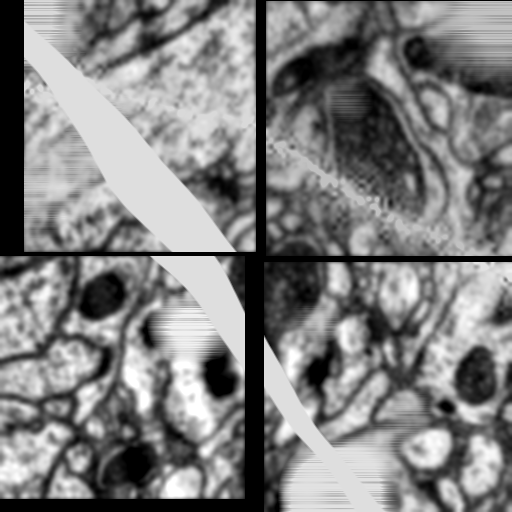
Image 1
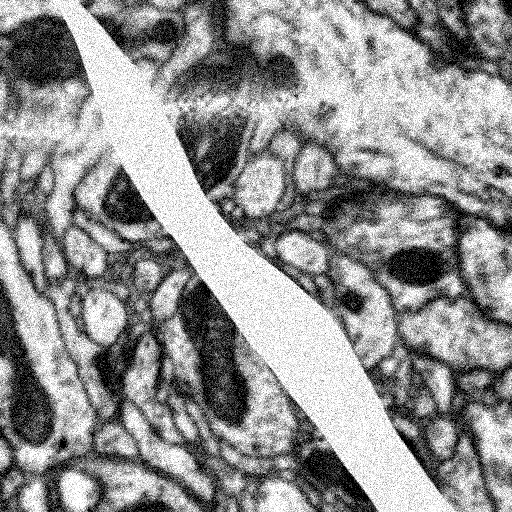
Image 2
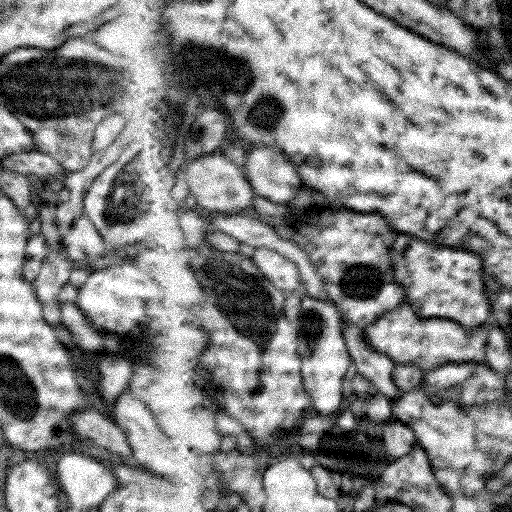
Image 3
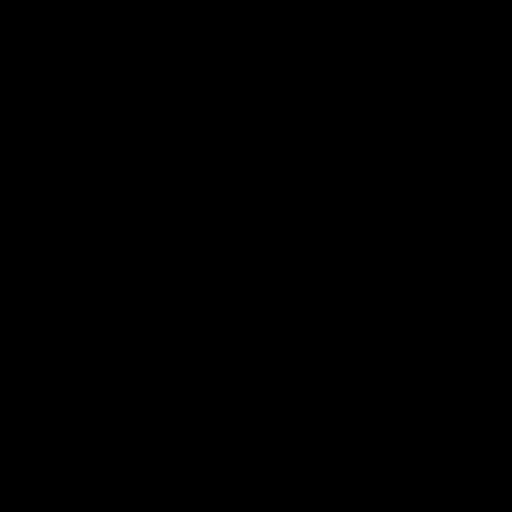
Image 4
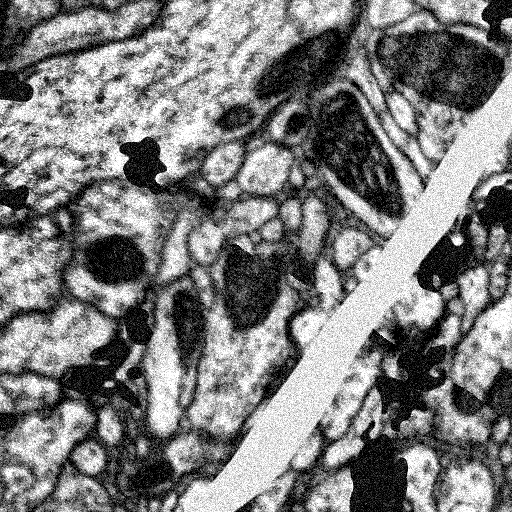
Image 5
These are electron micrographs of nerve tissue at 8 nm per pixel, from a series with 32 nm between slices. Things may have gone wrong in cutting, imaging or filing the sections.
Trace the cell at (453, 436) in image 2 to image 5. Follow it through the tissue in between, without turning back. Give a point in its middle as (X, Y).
(90, 459)

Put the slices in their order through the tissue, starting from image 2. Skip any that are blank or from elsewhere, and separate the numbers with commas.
2, 1, 3, 5

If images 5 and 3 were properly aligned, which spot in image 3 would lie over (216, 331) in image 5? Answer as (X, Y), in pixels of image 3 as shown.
(285, 342)

